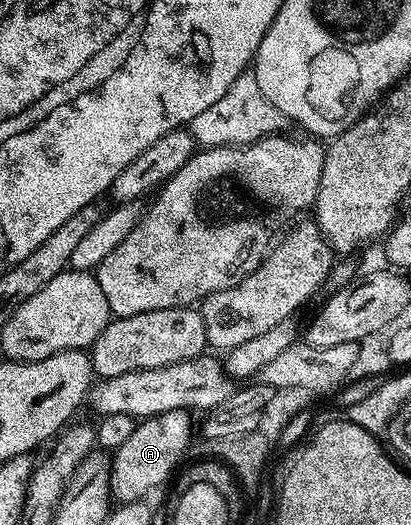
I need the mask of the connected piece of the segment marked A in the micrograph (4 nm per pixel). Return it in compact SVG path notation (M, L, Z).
M172 410L163 412L158 418L138 421L135 432L131 432L131 440L120 446L111 458L109 488L118 503L142 501L149 496L145 494L174 477L177 461L190 449L193 430L195 434L195 426L189 423L189 418L188 410Z

